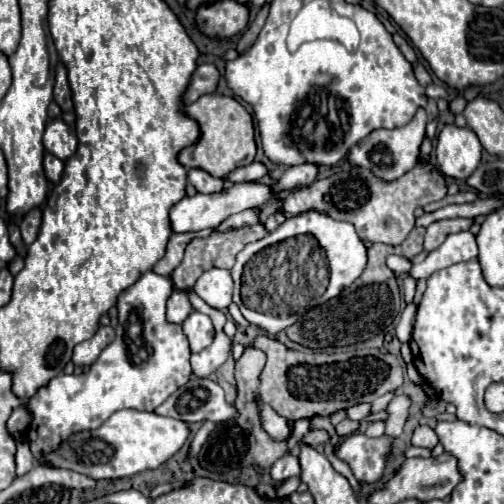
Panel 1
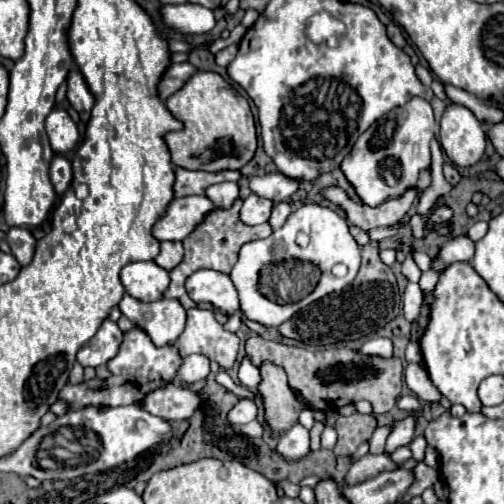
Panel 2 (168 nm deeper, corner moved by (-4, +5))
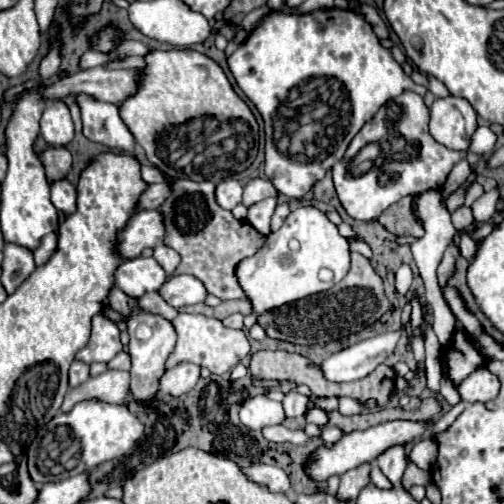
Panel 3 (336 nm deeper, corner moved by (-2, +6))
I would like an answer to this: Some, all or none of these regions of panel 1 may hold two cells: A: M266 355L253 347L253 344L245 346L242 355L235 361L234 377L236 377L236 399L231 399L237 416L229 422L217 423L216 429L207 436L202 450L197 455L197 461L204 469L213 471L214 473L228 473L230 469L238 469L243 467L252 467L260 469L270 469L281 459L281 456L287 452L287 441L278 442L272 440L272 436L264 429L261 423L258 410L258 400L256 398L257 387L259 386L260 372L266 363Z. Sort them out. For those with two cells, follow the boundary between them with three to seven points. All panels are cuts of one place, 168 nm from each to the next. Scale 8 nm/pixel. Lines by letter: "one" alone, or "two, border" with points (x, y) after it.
A: one

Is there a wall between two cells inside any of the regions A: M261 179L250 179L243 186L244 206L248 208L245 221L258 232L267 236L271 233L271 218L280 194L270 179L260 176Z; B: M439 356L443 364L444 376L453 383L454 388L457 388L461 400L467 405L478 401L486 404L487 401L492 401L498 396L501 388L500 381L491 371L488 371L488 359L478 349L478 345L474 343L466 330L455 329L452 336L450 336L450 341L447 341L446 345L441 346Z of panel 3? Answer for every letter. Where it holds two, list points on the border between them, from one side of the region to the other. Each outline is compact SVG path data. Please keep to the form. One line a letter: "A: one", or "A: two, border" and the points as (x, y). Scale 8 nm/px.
A: two, border (279, 198), (268, 196), (247, 207)
B: two, border (486, 368), (476, 368), (457, 388)

